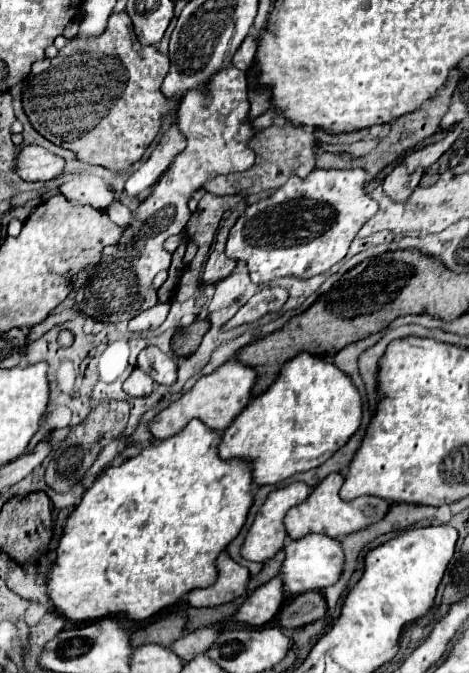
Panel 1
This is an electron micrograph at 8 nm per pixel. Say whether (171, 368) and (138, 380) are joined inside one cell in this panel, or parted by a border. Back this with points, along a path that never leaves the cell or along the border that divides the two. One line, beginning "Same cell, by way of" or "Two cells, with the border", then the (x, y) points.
Two cells, with the border (136, 366), (139, 367), (139, 369), (142, 369), (143, 371), (149, 373), (149, 375), (156, 381), (157, 385)

